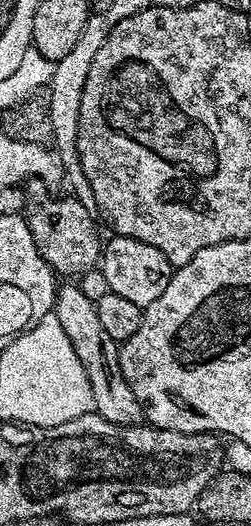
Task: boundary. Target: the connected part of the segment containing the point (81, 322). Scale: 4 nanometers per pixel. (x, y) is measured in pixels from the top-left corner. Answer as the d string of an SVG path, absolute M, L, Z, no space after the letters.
M61 285L57 288L57 298L53 301L51 313L59 319L59 325L63 325L63 333L67 333L79 361L83 361L83 373L87 373L87 381L91 383L92 410L99 417L120 427L140 424L143 419L141 403L131 393L131 387L123 377L123 369L119 365L119 344L107 337L107 332L103 330L96 302L89 299L80 286Z

